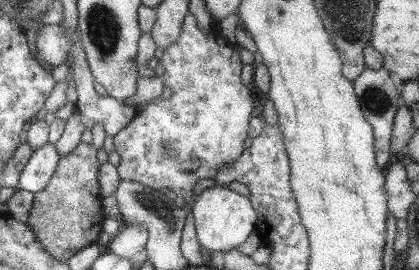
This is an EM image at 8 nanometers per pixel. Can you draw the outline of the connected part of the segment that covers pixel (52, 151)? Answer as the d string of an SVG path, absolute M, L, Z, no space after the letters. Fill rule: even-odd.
M49 143L41 149L34 150L33 157L27 165L21 179L21 189L38 194L49 187L53 176L60 168L61 152L57 144Z

